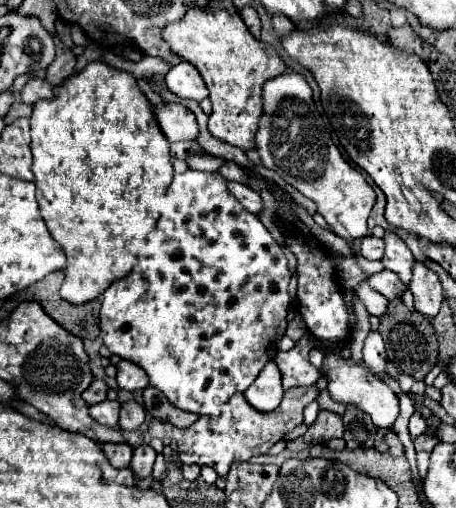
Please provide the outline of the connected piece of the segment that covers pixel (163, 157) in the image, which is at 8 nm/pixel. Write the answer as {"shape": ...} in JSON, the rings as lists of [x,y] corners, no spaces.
{"shape":[[[93,61],[79,75],[71,75],[61,87],[55,87],[51,101],[39,99],[37,107],[33,105],[31,153],[41,217],[67,255],[61,297],[81,305],[97,299],[113,281],[131,271],[145,275],[149,257],[153,257],[151,237],[161,215],[159,205],[173,179],[173,163],[169,143],[135,77],[101,61]]]}

